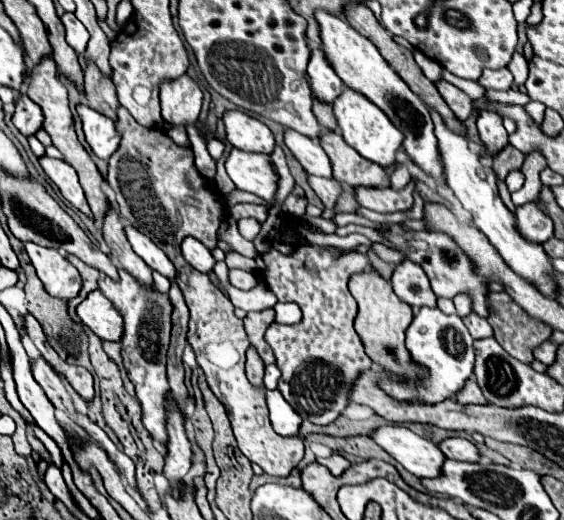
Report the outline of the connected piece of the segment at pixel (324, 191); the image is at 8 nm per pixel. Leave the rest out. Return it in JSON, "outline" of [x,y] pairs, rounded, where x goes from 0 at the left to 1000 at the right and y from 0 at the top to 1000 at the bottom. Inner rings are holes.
{"outline":[[[546,338],[546,350],[550,350],[553,365],[564,373],[564,381],[571,385],[574,408],[589,412],[596,381],[606,369],[606,358],[599,358],[599,350],[592,350],[592,342],[564,342],[564,338],[557,338],[557,342]]]}

